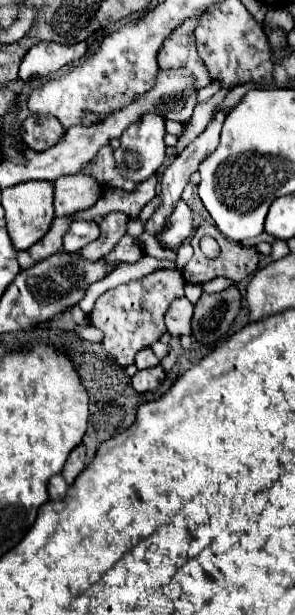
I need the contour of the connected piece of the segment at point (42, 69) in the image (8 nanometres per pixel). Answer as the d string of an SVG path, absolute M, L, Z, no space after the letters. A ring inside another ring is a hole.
M39 42L23 58L21 68L19 68L19 78L27 82L35 74L47 76L51 72L57 72L57 70L81 60L85 56L85 52L87 52L87 42L77 42L77 44Z

